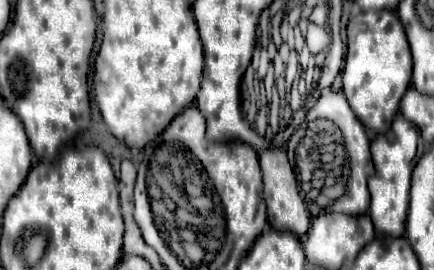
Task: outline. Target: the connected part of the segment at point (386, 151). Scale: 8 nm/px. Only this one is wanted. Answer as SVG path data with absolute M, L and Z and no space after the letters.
M398 113L392 121L388 133L376 135L372 141L372 161L376 167L376 175L368 179L370 189L370 217L380 233L388 233L392 237L400 237L404 233L406 213L408 213L408 197L410 197L410 175L418 155L418 131L416 127Z

